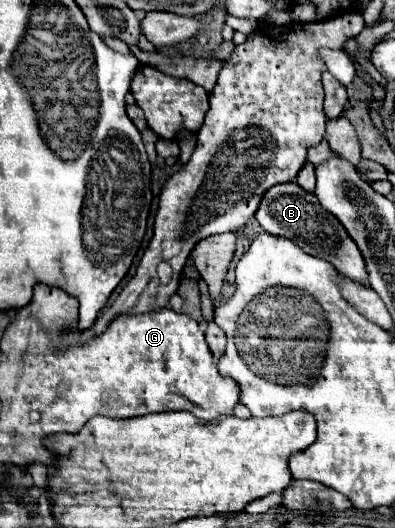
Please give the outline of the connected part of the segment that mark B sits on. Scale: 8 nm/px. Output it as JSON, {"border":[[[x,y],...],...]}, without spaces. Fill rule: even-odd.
{"border":[[[295,182],[275,184],[273,188],[269,188],[269,192],[265,192],[265,196],[255,212],[255,218],[265,232],[295,242],[299,248],[303,248],[303,252],[331,262],[343,276],[367,286],[365,260],[363,260],[357,244],[349,238],[349,234],[345,232],[341,222],[331,212],[321,208],[319,200],[313,196],[313,192],[305,192]]]}

